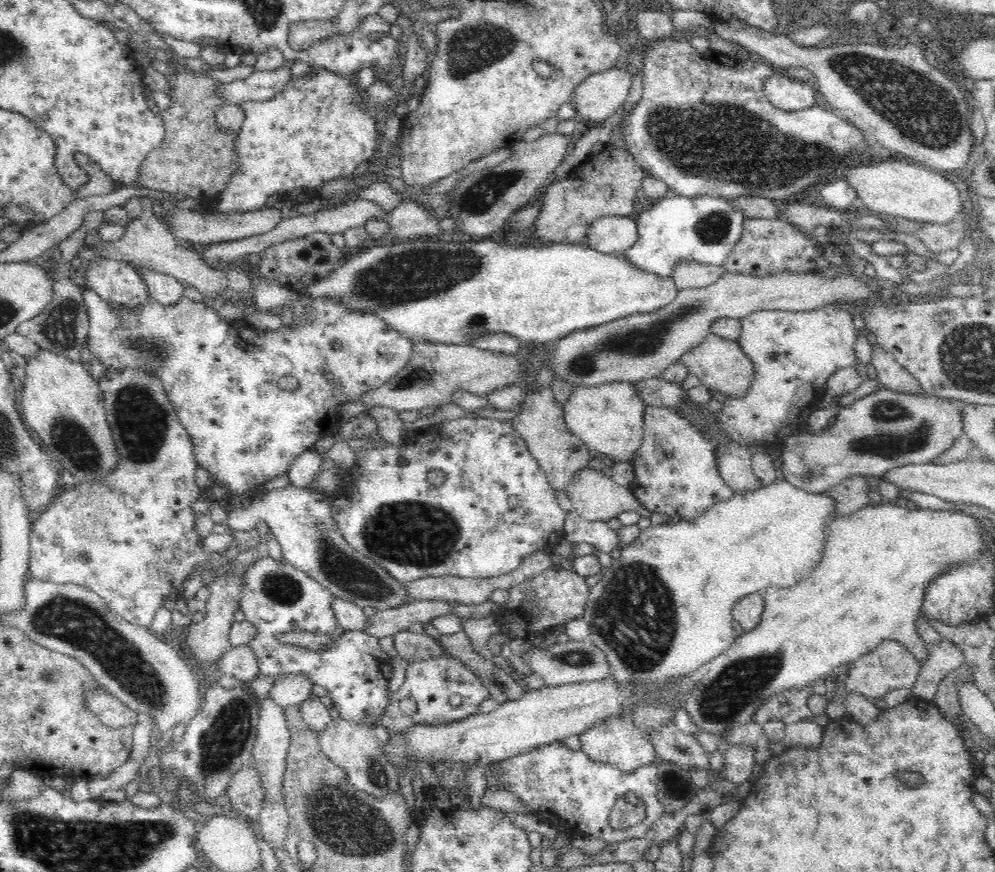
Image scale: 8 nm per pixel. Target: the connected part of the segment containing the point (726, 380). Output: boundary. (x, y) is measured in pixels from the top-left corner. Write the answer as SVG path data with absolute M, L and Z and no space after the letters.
M712 332L696 347L680 356L680 362L688 367L689 373L698 376L700 382L718 396L744 398L748 394L748 388L752 386L752 360L748 359L748 355L742 351L737 341L726 340Z

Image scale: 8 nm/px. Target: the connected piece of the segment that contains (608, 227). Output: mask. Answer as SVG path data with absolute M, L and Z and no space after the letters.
M605 216L592 222L586 234L586 246L608 255L620 255L638 238L632 216Z

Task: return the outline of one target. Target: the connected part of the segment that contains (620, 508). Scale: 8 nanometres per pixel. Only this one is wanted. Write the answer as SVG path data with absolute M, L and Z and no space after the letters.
M580 469L573 476L572 483L565 489L565 493L572 502L573 511L588 521L608 521L627 511L635 511L642 517L651 519L651 513L636 499L632 489L619 486L610 475L598 469Z

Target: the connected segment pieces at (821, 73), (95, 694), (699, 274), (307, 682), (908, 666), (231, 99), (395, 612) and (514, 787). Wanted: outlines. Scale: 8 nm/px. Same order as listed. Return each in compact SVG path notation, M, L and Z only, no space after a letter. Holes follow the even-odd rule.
M733 19L727 22L714 22L713 26L715 33L724 41L730 43L734 42L742 47L745 52L749 52L756 59L761 59L767 64L770 64L777 70L785 70L794 66L801 66L802 68L808 68L810 73L814 74L814 82L816 86L818 85L818 91L821 93L822 98L825 98L826 103L831 106L831 108L837 112L843 119L849 121L852 125L858 127L868 136L871 135L873 141L883 145L886 150L891 151L893 154L900 154L906 160L915 162L924 167L928 167L936 172L941 172L946 174L947 172L954 172L954 170L961 170L968 164L970 158L970 152L972 150L973 144L973 134L970 128L970 105L968 105L967 98L964 93L954 85L952 80L949 80L944 72L941 72L938 67L934 64L929 63L924 58L924 52L920 44L908 44L904 48L887 47L882 48L880 46L872 46L872 44L844 44L844 46L838 46L838 44L833 44L826 48L803 48L798 47L788 36L786 35L772 35L764 30L756 29L756 27L748 25L738 19Z
M104 687L90 689L85 694L87 709L95 714L108 728L124 728L128 724L138 725L139 714L128 708L118 697Z
M680 262L674 266L672 277L678 291L686 288L703 288L720 280L727 272L725 265L700 264L699 262Z
M288 674L275 679L274 684L269 691L269 697L280 708L300 705L306 699L310 698L313 682L307 677L307 674Z
M886 640L875 648L872 652L860 656L849 666L849 674L845 680L845 690L858 692L875 704L876 699L886 694L890 694L899 688L912 690L914 684L918 682L918 677L922 670L920 661L916 659L905 646L896 640Z
M282 67L273 72L254 71L246 80L219 84L219 94L224 102L240 105L248 100L266 102L278 95L291 80L291 68Z
M418 600L381 610L375 615L368 616L371 626L364 631L386 642L401 631L409 630L414 622L428 623L438 616L454 614L454 601Z
M554 741L534 747L527 753L495 762L494 767L496 772L488 772L481 780L484 791L490 786L498 790L509 790L528 808L529 814L557 830L568 832L571 837L594 836L607 842L644 838L652 824L658 822L665 812L657 796L656 764L638 768L634 772L623 772L605 762L590 760L582 749L573 751L566 744ZM630 792L646 805L645 818L628 828L613 828L610 816L614 806L622 796Z

